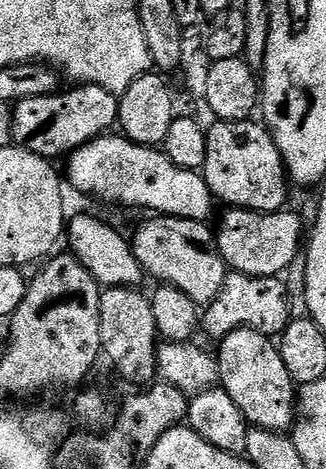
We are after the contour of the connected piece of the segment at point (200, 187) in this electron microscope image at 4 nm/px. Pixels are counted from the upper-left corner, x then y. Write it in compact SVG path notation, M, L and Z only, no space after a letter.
M120 134L98 136L92 142L80 146L68 157L70 163L70 184L78 192L86 196L95 196L98 200L106 200L112 204L150 210L152 214L182 217L185 220L209 221L216 207L216 201L208 190L207 182L201 173L184 170L176 166L165 154L155 148L140 147Z

